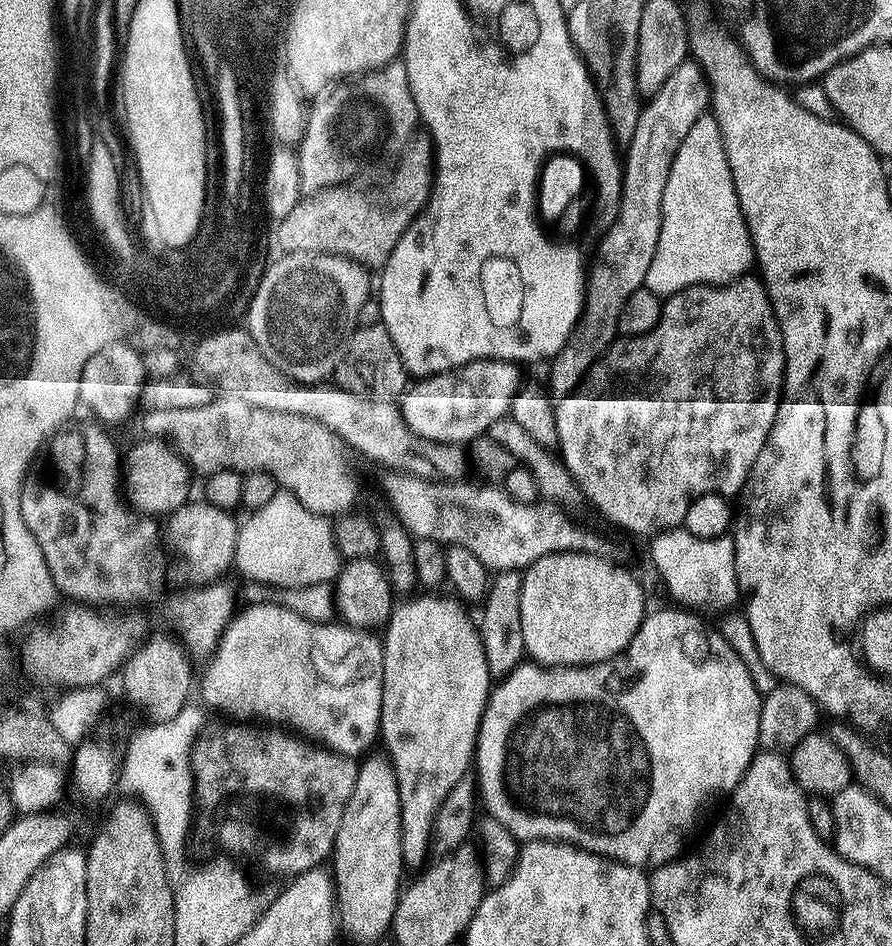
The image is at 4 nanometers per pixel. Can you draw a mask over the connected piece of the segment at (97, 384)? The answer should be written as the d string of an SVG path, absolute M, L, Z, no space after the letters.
M114 344L106 346L104 350L99 350L82 366L82 374L78 382L78 394L80 395L80 404L88 407L93 412L97 421L108 424L120 424L123 420L128 420L132 416L132 411L138 408L141 403L144 385L149 382L150 375L144 365L144 357L139 351L124 344Z

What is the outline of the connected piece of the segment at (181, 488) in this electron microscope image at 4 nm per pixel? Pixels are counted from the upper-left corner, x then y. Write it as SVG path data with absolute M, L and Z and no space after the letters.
M144 438L141 444L133 446L126 452L126 459L122 464L122 488L126 493L126 499L141 516L153 518L167 518L174 510L178 510L182 505L189 503L192 492L192 479L194 473L188 464L180 457L180 453L163 438Z

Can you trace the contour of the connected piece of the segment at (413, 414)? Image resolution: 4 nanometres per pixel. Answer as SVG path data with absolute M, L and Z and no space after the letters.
M472 360L448 372L423 377L413 383L401 397L400 409L404 421L410 426L412 433L418 434L427 441L433 441L436 444L469 445L477 437L485 435L490 425L507 415L514 394L522 386L520 372L517 368L519 367L515 363L509 361Z

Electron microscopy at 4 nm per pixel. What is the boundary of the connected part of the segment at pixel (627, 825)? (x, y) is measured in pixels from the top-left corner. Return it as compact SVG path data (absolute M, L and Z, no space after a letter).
M671 607L661 612L649 611L628 647L601 664L586 664L578 668L546 668L543 664L520 663L491 689L485 710L488 713L488 724L492 724L492 720L496 720L496 724L500 724L500 720L524 720L524 724L520 724L520 736L532 736L532 740L520 740L520 744L524 744L524 756L540 756L540 760L544 760L544 764L524 764L524 780L528 780L528 784L540 792L540 796L536 796L536 800L540 800L540 808L548 808L548 840L574 844L587 852L597 852L600 856L641 870L655 870L661 864L670 864L685 851L684 843L695 830L704 804L719 796L727 797L733 792L758 751L762 695L755 689L745 663L721 633L716 630L711 632L695 611Z

